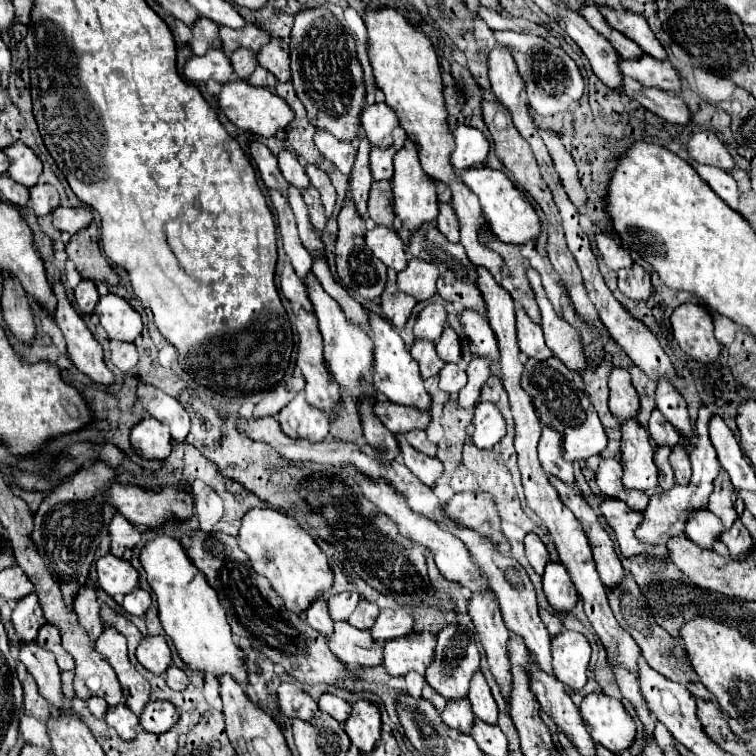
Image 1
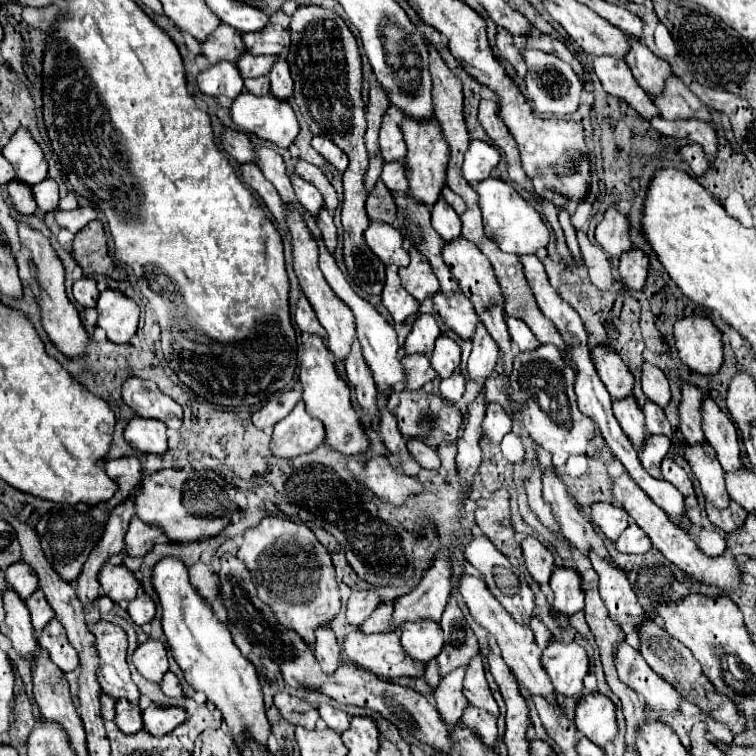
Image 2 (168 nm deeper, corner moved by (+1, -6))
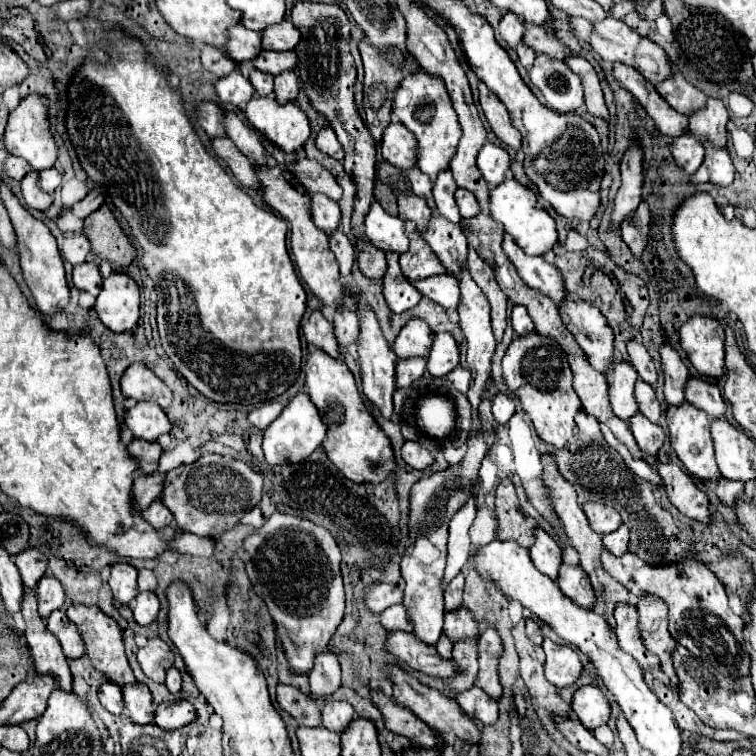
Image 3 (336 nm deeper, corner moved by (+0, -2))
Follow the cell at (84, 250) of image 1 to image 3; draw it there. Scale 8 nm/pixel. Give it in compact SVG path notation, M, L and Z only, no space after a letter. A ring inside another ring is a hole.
M102 205L98 211L84 219L84 233L88 235L92 253L96 257L120 267L128 267L134 261L136 247L130 243L128 235L122 231L108 205Z

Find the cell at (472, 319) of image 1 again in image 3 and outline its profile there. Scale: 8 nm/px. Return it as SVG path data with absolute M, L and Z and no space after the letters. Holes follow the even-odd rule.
M450 273L438 275L438 277L428 277L426 281L410 281L424 297L430 297L438 305L446 309L456 309L460 301L460 289L458 289L458 279L450 277Z

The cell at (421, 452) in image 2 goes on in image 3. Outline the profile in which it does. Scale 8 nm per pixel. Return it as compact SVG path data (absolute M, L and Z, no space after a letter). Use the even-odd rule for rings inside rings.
M406 441L402 447L402 459L414 469L426 469L434 463L434 457L428 449L424 449L418 441Z

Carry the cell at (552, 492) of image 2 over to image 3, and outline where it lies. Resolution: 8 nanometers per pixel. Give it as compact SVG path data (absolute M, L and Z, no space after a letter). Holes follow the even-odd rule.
M602 551L602 563L604 569L638 599L650 593L668 605L670 633L690 653L702 661L708 661L726 677L738 679L750 673L750 655L746 653L746 643L742 639L744 621L730 609L724 585L700 559L682 557L672 563L650 565L630 551L626 551L622 557Z

